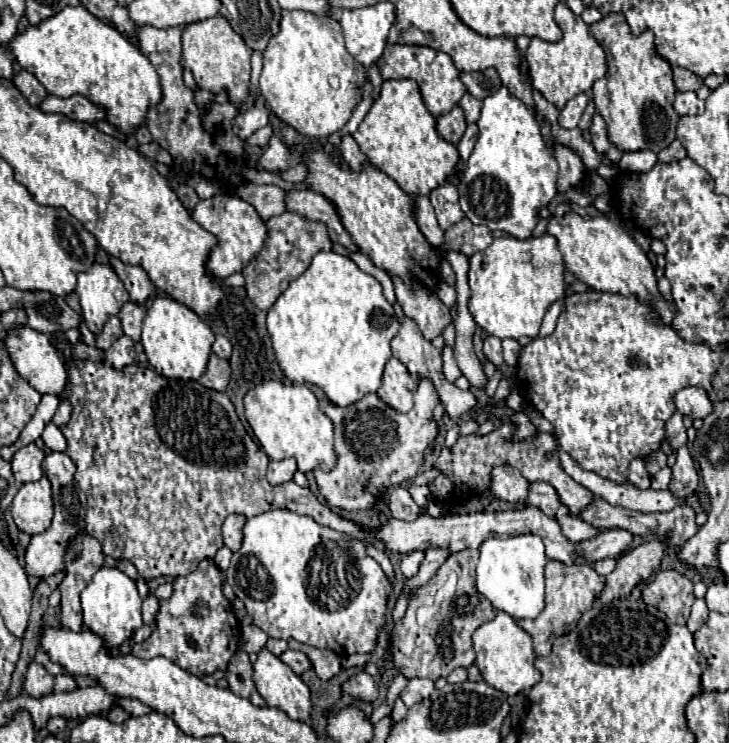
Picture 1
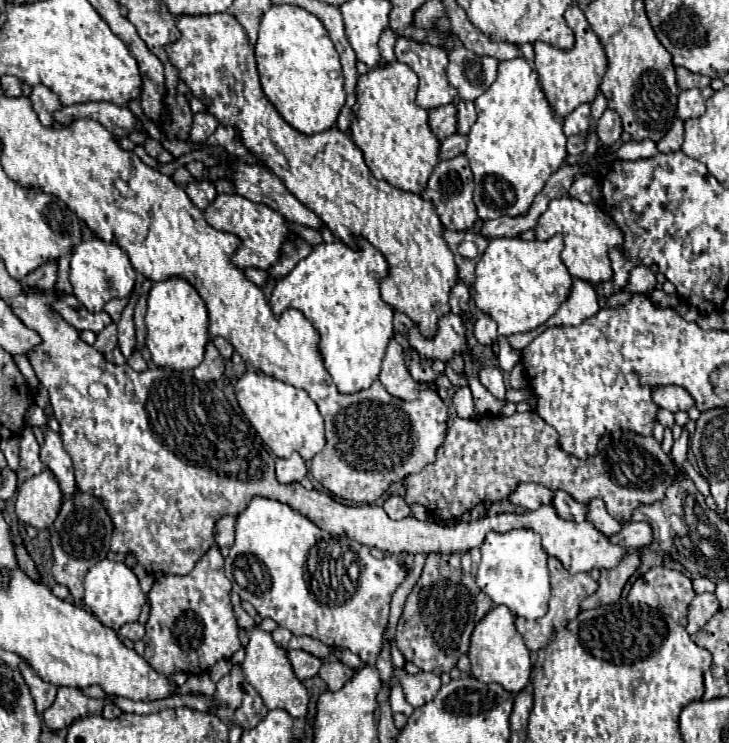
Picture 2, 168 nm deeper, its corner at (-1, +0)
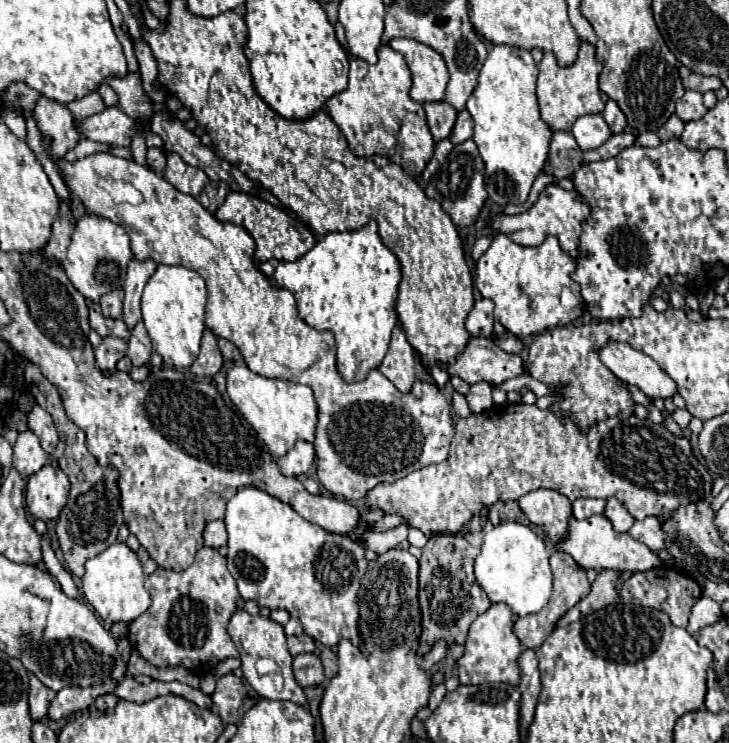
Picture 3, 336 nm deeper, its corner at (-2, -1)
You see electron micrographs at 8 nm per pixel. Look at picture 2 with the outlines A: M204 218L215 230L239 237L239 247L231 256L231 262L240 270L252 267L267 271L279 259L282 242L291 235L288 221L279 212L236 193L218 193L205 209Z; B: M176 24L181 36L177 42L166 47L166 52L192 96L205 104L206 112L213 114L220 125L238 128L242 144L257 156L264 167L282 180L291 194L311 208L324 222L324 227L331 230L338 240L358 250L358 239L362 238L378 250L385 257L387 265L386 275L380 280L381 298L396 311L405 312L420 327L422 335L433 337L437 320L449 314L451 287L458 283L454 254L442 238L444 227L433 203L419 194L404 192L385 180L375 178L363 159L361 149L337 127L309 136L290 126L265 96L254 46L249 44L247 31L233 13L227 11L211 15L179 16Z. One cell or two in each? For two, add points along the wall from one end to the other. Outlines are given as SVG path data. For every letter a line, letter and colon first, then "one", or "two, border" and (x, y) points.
A: one
B: one

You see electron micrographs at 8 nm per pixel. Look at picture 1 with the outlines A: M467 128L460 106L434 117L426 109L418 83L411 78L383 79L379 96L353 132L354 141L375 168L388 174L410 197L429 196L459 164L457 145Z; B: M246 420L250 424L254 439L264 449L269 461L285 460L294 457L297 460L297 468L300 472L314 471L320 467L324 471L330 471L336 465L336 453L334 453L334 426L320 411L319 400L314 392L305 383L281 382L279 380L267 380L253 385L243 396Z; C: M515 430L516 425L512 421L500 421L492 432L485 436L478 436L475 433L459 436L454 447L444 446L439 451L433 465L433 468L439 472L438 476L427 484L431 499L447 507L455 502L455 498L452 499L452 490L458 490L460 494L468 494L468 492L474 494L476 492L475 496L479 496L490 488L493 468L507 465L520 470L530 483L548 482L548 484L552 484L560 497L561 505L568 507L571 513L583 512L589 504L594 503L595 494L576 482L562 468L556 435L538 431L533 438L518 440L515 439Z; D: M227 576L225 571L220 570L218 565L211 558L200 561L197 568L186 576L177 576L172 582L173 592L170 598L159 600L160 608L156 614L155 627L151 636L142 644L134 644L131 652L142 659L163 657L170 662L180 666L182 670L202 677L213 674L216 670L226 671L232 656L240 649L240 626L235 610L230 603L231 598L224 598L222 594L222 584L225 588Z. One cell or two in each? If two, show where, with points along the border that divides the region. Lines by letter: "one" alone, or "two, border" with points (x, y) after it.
A: two, border (435, 117), (437, 133), (443, 139), (456, 145)
B: one
C: one
D: one

